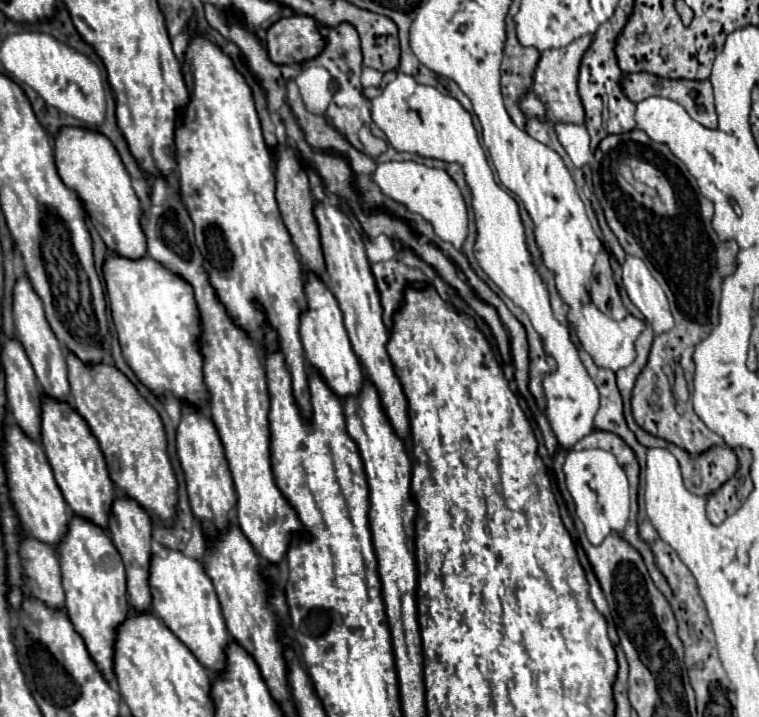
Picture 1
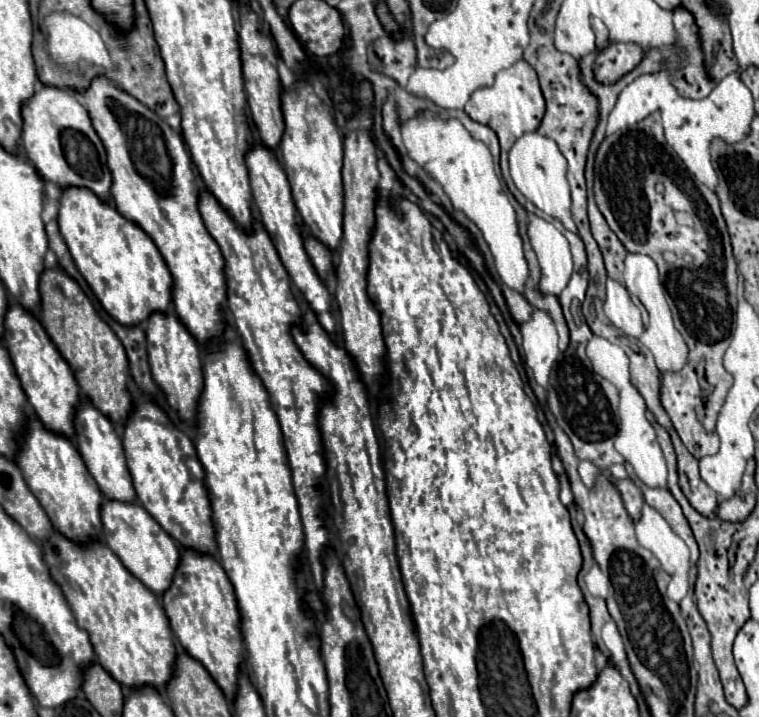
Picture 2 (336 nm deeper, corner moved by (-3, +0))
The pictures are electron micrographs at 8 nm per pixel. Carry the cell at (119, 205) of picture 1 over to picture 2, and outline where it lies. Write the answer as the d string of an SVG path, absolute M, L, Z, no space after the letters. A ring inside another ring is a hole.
M39 85L35 95L25 103L23 107L23 149L25 155L35 165L37 173L45 179L55 183L59 189L67 187L85 187L91 189L101 201L111 201L111 171L107 167L107 151L103 141L99 139L97 131L93 129L91 117L87 107L69 91L57 89L57 87L43 87Z

